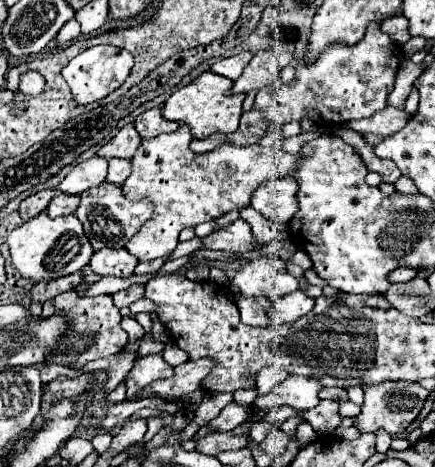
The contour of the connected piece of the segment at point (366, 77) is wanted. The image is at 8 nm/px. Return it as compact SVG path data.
M371 22L359 44L333 44L325 48L313 64L299 64L293 82L281 84L271 94L267 94L267 88L259 90L255 96L255 108L263 108L265 118L271 122L275 132L279 132L283 124L291 120L299 122L303 118L313 118L315 122L319 118L325 124L343 124L355 118L369 118L389 106L387 96L393 90L399 62L401 48L395 46L385 32L381 32L377 22Z

